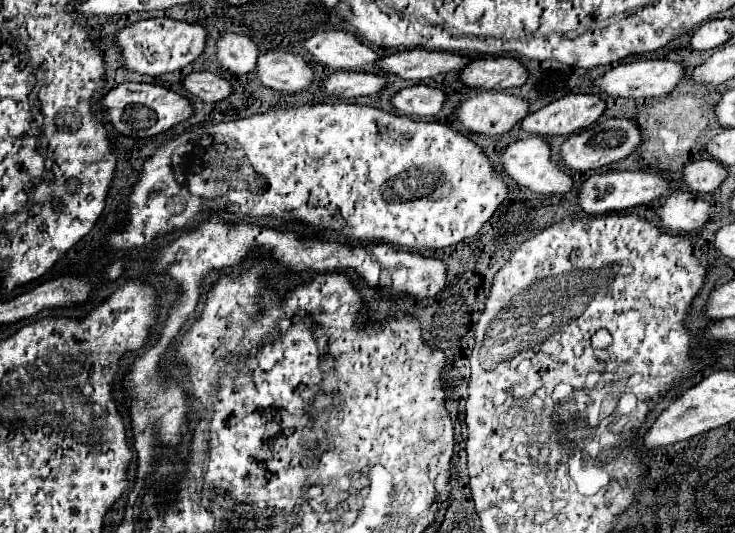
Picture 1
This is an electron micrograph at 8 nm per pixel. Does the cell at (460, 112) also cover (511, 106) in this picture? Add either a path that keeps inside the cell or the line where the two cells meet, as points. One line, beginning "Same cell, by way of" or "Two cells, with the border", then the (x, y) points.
Same cell, by way of (485, 102)

